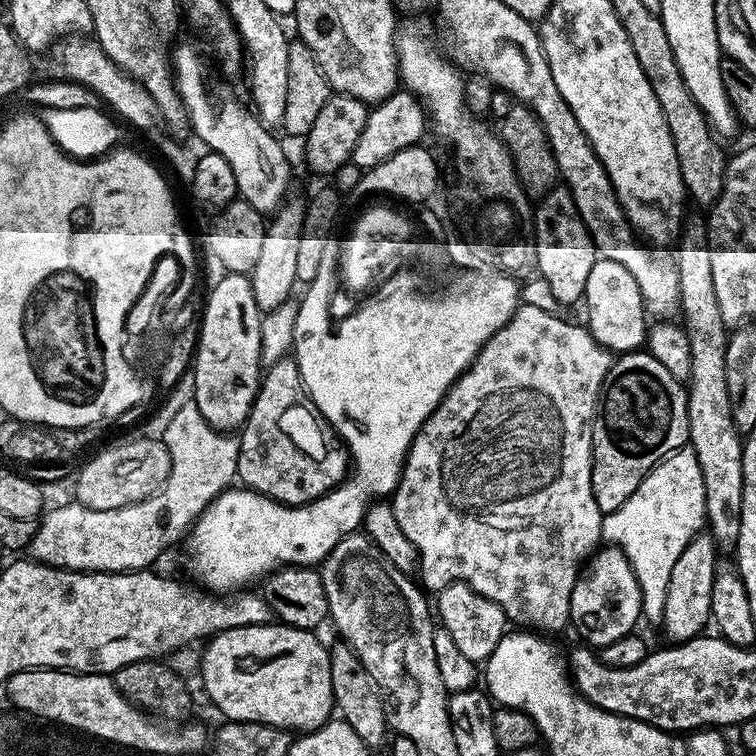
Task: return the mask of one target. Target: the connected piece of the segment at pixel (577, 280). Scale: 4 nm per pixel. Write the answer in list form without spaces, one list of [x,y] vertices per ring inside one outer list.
[[[563,186],[551,188],[547,194],[539,197],[534,208],[534,255],[536,257],[536,272],[544,279],[548,292],[560,304],[579,305],[584,299],[586,280],[593,269],[598,253],[578,210],[574,206],[574,194]]]

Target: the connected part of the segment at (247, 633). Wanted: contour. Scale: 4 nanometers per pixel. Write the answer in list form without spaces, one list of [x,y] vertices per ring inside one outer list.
[[[269,622],[258,626],[246,626],[245,628],[235,628],[220,632],[207,641],[204,648],[204,657],[200,660],[200,680],[204,683],[204,692],[212,699],[212,704],[224,715],[223,719],[228,722],[247,722],[250,724],[269,724],[275,728],[293,730],[297,728],[297,733],[307,734],[313,732],[315,728],[321,728],[327,724],[334,716],[334,701],[332,698],[332,683],[330,682],[330,666],[332,657],[329,649],[324,649],[322,641],[316,637],[317,633],[303,628],[290,628],[279,622]]]

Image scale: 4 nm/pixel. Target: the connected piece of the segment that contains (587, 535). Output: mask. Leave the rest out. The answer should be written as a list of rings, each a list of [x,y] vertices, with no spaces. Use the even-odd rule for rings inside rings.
[[[521,303],[519,307],[517,307],[516,311],[512,313],[511,320],[506,321],[506,323],[504,323],[504,325],[500,327],[500,329],[498,329],[483,346],[481,346],[479,354],[472,359],[472,363],[464,369],[462,375],[452,384],[448,393],[445,394],[444,399],[441,400],[440,405],[428,415],[426,422],[422,427],[420,427],[418,434],[412,440],[412,444],[408,448],[408,454],[404,458],[404,466],[400,474],[400,483],[396,485],[396,491],[390,500],[392,509],[394,510],[394,518],[398,518],[398,526],[402,526],[402,534],[406,534],[406,538],[410,538],[410,542],[414,542],[414,550],[420,559],[418,580],[425,589],[433,588],[433,593],[439,594],[443,588],[450,586],[451,584],[468,584],[478,594],[482,594],[486,598],[490,598],[493,602],[495,602],[495,604],[504,611],[505,617],[507,617],[511,623],[512,620],[516,623],[513,625],[523,626],[528,630],[539,630],[544,634],[552,634],[548,632],[560,632],[564,627],[566,629],[569,627],[572,618],[572,615],[570,614],[570,594],[574,590],[576,580],[580,576],[582,565],[593,555],[593,553],[597,551],[598,545],[602,540],[600,535],[602,513],[599,510],[598,503],[594,500],[594,494],[591,492],[593,444],[592,424],[596,414],[596,404],[600,397],[600,389],[602,389],[602,382],[604,381],[606,374],[609,372],[613,359],[611,351],[602,347],[602,345],[600,345],[598,341],[591,336],[587,327],[571,324],[570,321],[563,320],[562,317],[555,316],[554,313],[547,312],[546,309],[539,308],[536,304]],[[543,388],[549,388],[552,391],[552,398],[545,398],[544,400],[538,399],[537,395]]]

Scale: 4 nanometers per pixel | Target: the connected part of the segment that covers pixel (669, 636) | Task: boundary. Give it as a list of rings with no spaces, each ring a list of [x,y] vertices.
[[[702,530],[688,543],[686,550],[678,554],[678,562],[670,570],[670,578],[662,588],[664,600],[664,636],[665,641],[681,644],[692,640],[705,631],[713,619],[711,612],[711,591],[717,572],[716,560],[718,549],[712,540],[711,532]]]

